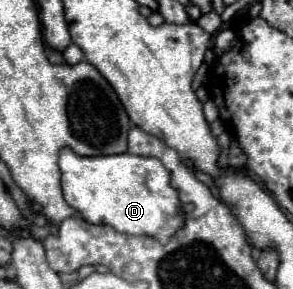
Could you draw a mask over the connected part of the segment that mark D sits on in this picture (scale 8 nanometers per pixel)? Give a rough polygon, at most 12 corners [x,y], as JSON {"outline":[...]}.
{"outline":[[64,147],[64,201],[166,243],[184,211],[154,157]]}

